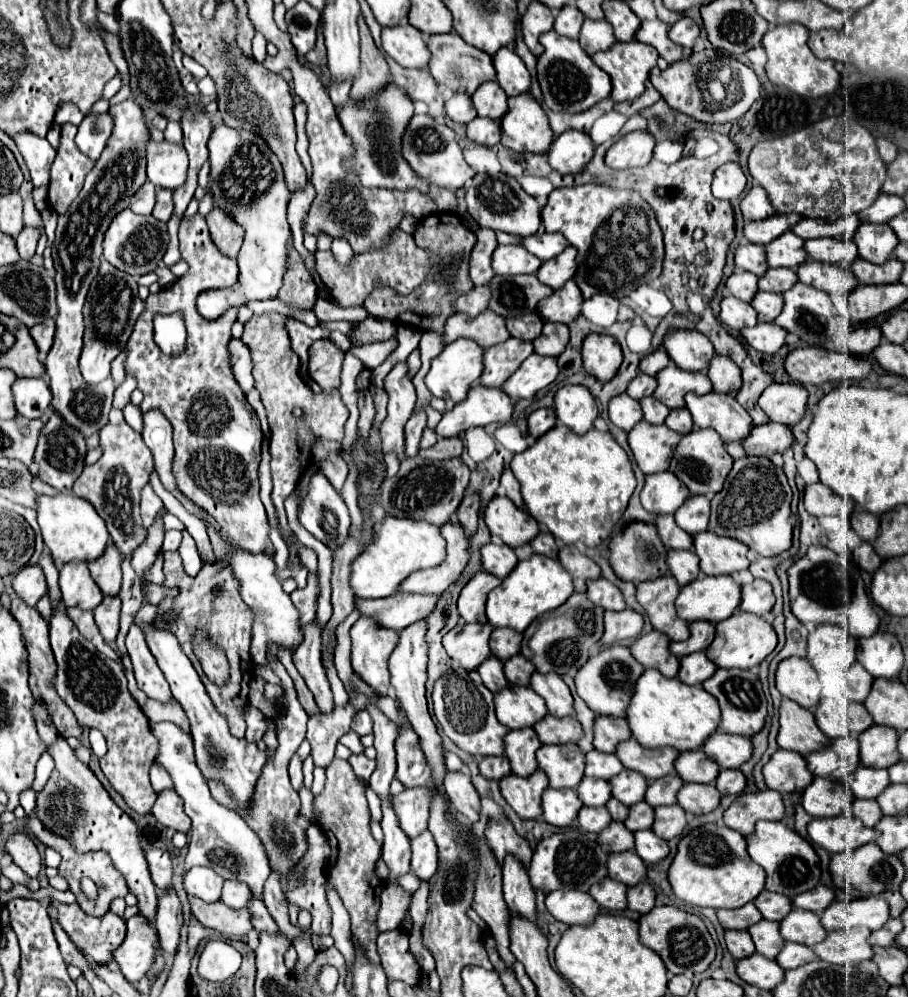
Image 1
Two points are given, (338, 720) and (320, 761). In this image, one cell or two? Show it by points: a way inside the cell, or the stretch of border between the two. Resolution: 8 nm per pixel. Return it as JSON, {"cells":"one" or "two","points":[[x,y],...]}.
{"cells":"one","points":[[326,750]]}

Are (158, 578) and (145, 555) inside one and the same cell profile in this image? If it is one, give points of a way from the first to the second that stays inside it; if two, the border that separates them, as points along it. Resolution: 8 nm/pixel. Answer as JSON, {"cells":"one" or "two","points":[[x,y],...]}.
{"cells":"two","points":[[146,581],[146,574],[151,569],[153,563],[157,558],[158,553],[162,550]]}

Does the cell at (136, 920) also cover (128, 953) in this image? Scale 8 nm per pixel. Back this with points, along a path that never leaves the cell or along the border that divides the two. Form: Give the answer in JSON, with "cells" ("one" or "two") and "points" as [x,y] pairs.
{"cells":"one","points":[[135,937]]}

